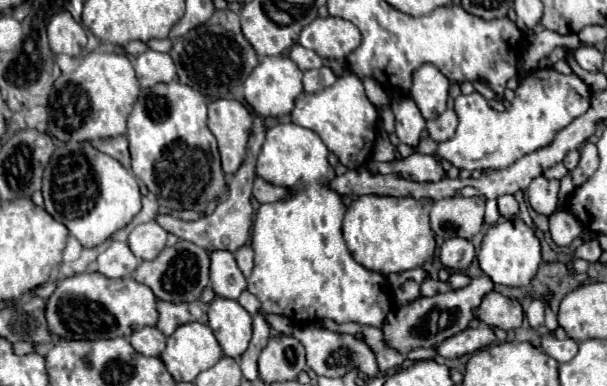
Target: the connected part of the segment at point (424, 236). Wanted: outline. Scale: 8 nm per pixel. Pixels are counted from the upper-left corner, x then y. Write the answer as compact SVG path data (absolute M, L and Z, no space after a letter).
M412 196L356 198L346 210L342 232L352 258L364 268L380 272L380 274L392 274L392 272L418 268L434 256L434 248L436 248L428 212L424 210L422 202L418 202Z

